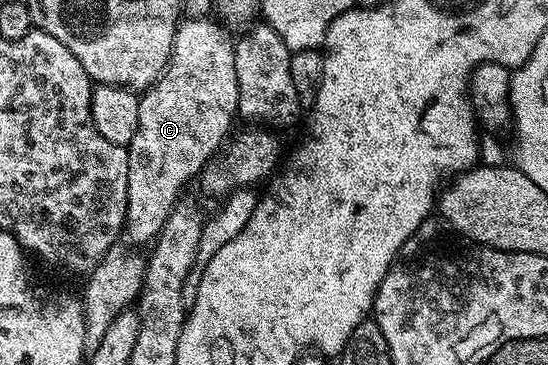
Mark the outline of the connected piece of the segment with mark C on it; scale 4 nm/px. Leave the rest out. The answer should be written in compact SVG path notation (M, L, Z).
M190 17L174 32L170 62L158 80L139 96L140 123L128 146L128 199L126 200L125 240L142 245L153 242L164 227L168 215L179 204L182 188L201 174L211 157L226 144L231 136L230 124L238 117L238 84L236 59L231 34L217 20Z

